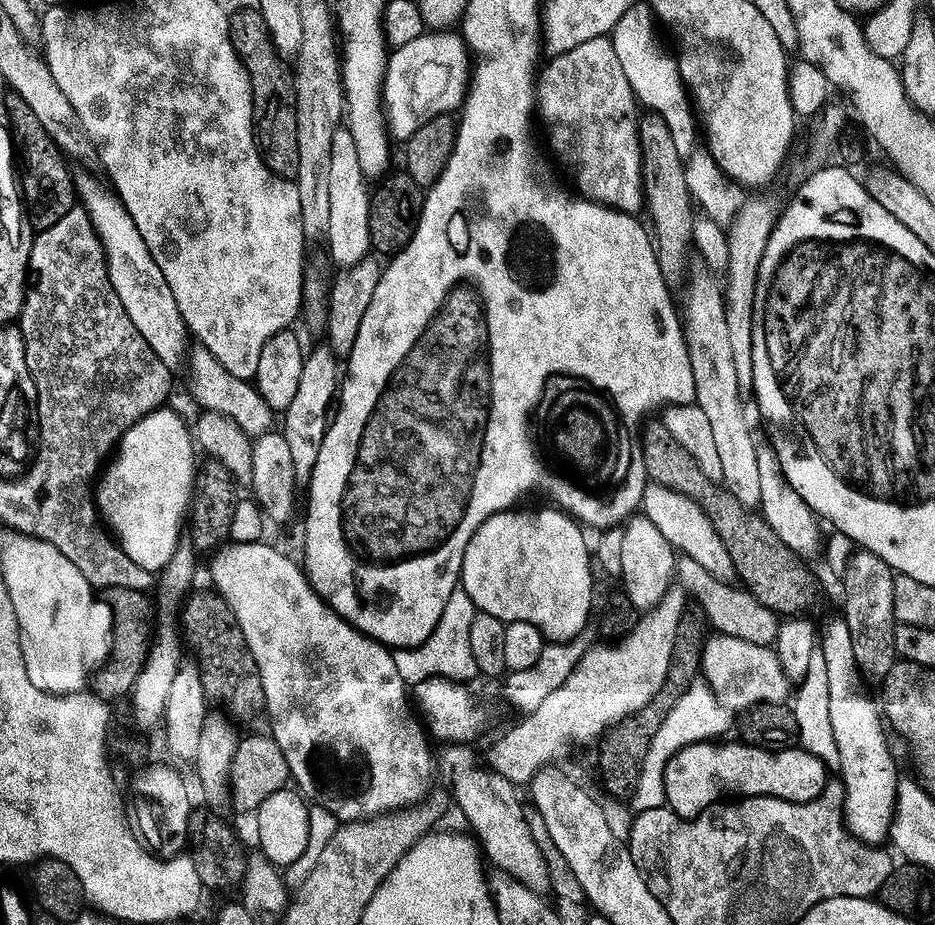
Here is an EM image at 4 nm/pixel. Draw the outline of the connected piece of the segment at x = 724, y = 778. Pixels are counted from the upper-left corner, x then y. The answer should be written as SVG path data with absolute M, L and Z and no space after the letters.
M703 742L686 746L670 758L665 767L667 807L679 816L691 818L725 798L773 796L790 802L810 802L822 794L830 779L829 769L801 746L769 750L755 744Z

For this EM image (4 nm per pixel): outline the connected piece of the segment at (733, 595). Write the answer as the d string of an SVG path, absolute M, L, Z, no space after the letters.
M681 555L676 562L679 587L683 588L689 597L692 596L700 603L702 611L708 615L707 623L713 624L715 631L721 636L737 636L746 642L755 644L771 645L777 639L778 629L776 630L777 613L767 608L760 600L757 600L751 592L743 587L735 586L726 580L720 580L714 574L702 570L694 558Z

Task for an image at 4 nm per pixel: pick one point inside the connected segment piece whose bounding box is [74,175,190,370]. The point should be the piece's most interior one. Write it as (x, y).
(145, 295)

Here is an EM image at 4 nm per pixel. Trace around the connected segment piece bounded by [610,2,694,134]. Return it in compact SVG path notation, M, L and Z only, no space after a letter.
M634 2L618 18L610 33L614 46L614 54L618 54L618 62L622 62L622 70L626 70L626 78L632 87L632 93L637 101L644 104L649 113L655 114L664 121L668 131L679 134L683 128L688 128L694 120L694 108L690 103L688 89L684 87L684 79L680 76L680 66L675 55L672 56L660 45L656 37L657 21L647 3Z

